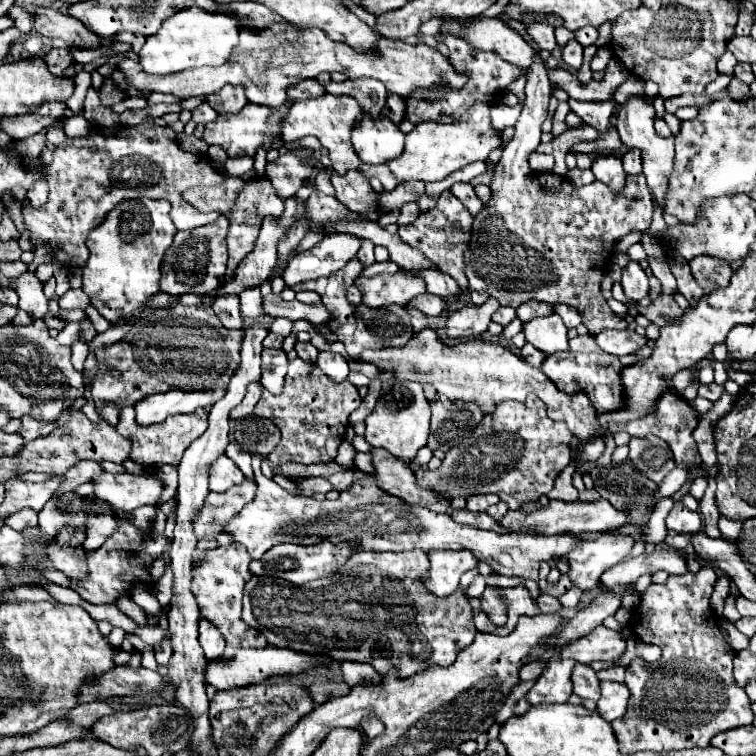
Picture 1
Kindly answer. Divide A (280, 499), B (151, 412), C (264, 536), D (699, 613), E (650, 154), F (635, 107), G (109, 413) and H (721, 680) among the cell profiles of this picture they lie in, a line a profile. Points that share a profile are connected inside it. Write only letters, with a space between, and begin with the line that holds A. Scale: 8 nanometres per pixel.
A C
B
D H
E F
G

